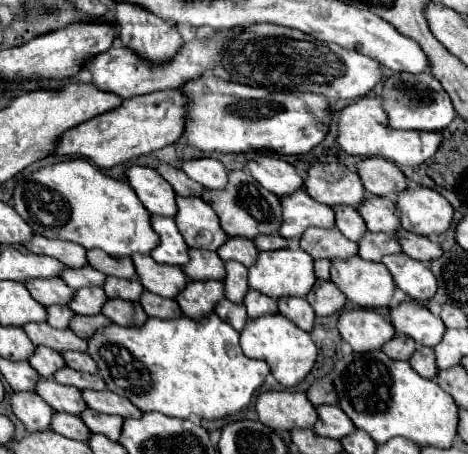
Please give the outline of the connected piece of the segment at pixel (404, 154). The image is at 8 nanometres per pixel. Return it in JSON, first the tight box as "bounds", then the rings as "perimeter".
{"bounds":[336,97,440,165],"perimeter":[[[362,97],[350,105],[346,105],[338,115],[338,137],[336,143],[340,149],[348,155],[360,155],[360,157],[384,157],[388,161],[394,161],[396,165],[420,165],[426,159],[430,159],[438,145],[440,145],[440,133],[416,133],[416,131],[396,131],[388,129],[384,109],[380,109],[378,99]]]}

